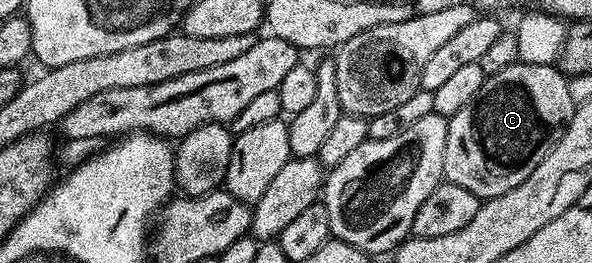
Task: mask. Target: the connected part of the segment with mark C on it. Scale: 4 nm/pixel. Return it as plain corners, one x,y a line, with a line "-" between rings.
517,62
514,66
506,66
506,70
498,70
493,76
485,76
478,94
474,94
471,102
462,106
462,110
458,110
448,120
444,180
454,186
462,186
462,190
470,190
470,194
480,197
481,201
492,200
496,196
506,194
506,190
514,190
514,186
526,182
526,178
530,178
530,174
534,174
534,170
540,165
542,158
546,158
546,154
550,154
552,147
560,141
562,134
568,129
568,123
572,120
574,101
570,94
568,81
569,77
565,76
556,64
522,64

